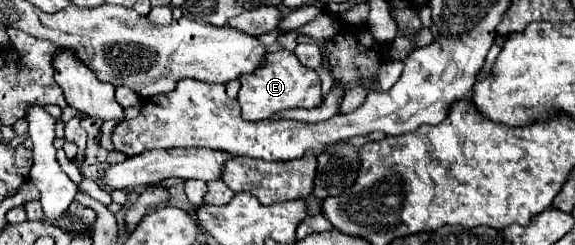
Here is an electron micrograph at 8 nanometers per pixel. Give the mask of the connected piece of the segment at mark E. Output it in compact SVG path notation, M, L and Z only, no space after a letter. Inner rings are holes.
M279 50L267 56L267 64L257 68L257 72L239 78L241 88L237 94L237 102L241 106L243 120L265 120L273 114L287 108L315 108L321 104L321 80L317 70L303 66L293 52Z

